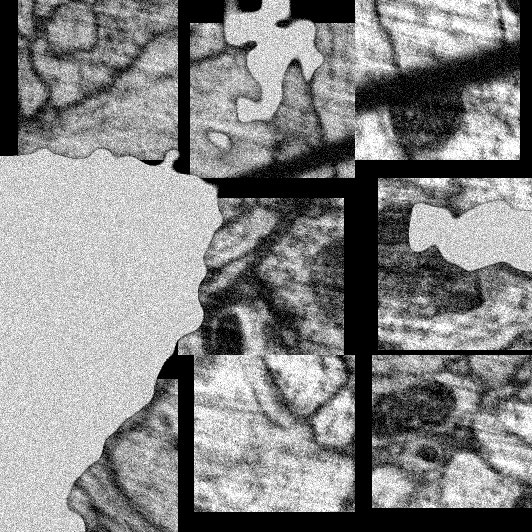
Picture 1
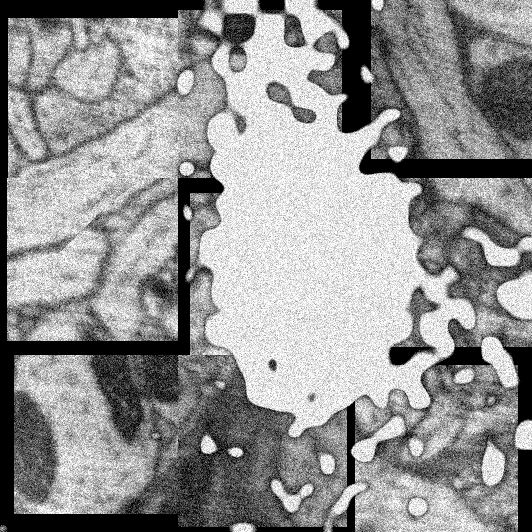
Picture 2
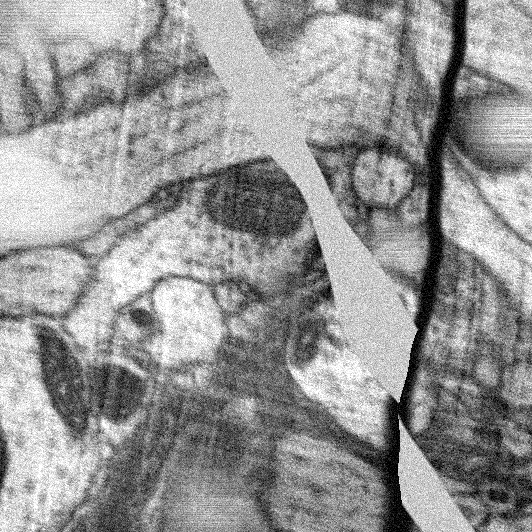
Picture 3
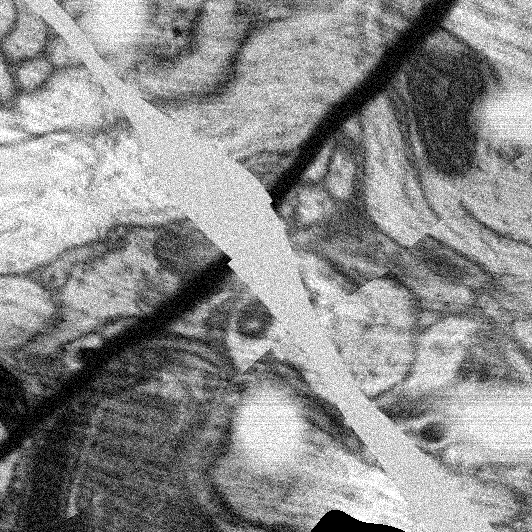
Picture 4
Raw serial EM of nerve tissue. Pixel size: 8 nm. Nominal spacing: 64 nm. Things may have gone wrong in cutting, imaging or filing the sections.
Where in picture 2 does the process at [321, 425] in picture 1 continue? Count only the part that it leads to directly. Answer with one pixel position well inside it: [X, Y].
[430, 441]

